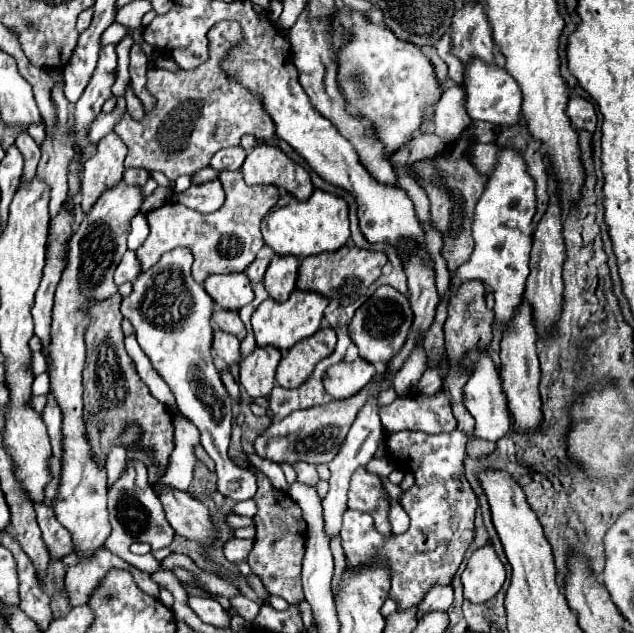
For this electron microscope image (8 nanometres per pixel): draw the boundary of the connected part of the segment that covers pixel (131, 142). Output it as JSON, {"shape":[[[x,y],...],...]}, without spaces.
{"shape":[[[226,20],[218,22],[208,32],[210,42],[210,60],[196,70],[150,70],[148,72],[148,90],[158,100],[158,106],[152,114],[146,114],[142,122],[132,120],[128,114],[116,124],[116,134],[128,146],[126,168],[146,168],[166,174],[174,182],[182,174],[194,174],[200,168],[206,168],[212,156],[230,146],[238,146],[244,134],[252,134],[258,142],[268,142],[274,134],[274,122],[266,114],[264,104],[250,90],[246,90],[222,68],[226,50],[240,44],[242,28],[238,22]]]}

